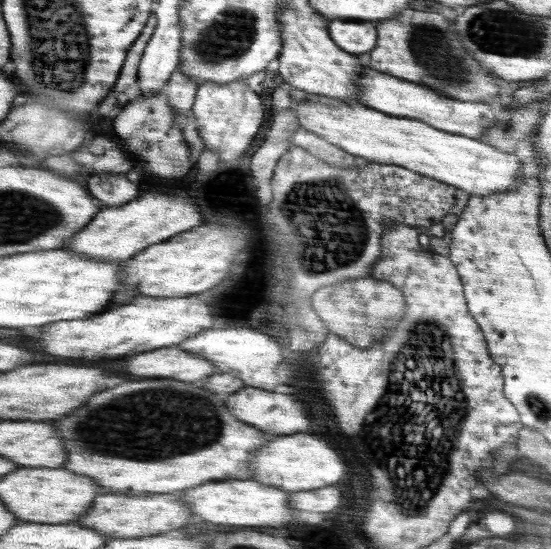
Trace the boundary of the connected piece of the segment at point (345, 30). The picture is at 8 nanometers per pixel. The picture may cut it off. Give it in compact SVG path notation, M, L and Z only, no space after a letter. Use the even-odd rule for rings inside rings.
M331 22L331 36L335 36L335 44L339 48L347 48L347 52L365 54L371 52L377 44L377 22Z

